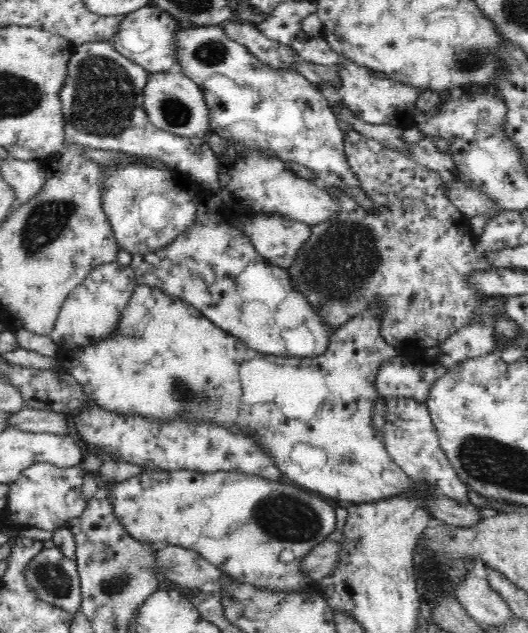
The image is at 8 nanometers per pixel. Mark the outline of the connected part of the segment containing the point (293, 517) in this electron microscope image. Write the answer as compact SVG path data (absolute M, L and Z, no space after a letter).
M161 470L161 471L143 471L140 474L114 483L108 490L109 500L112 502L114 514L119 522L125 527L125 530L133 539L141 543L157 544L162 546L181 546L182 548L191 548L201 557L206 558L214 566L217 566L226 579L239 582L241 584L253 584L261 589L273 589L273 591L305 591L307 585L312 585L311 579L301 574L301 562L303 557L307 556L317 544L321 544L323 539L328 538L335 530L335 511L325 500L318 498L317 495L311 496L309 491L304 488L295 488L289 484L279 484L283 481L269 480L255 474L247 474L237 471L217 471L213 473L202 473L195 470Z

